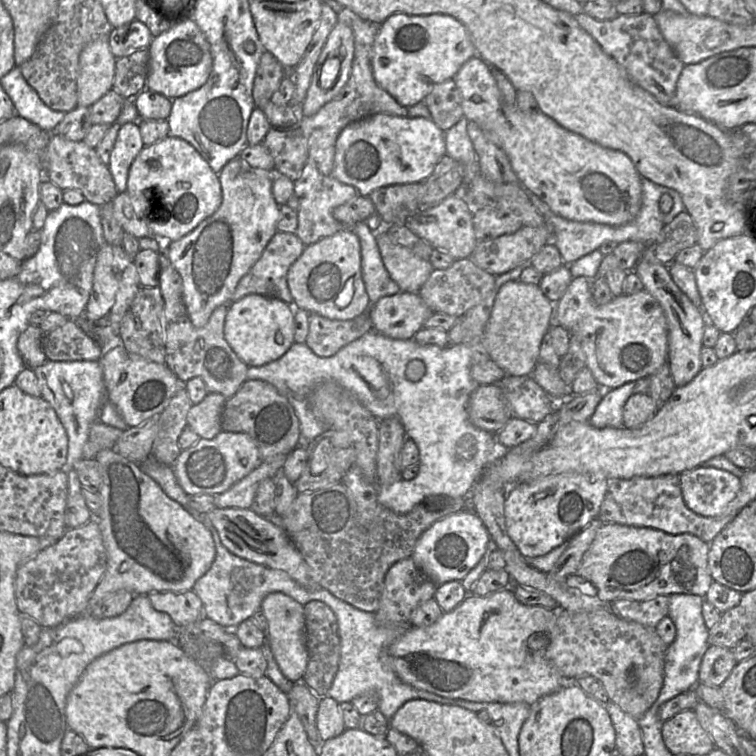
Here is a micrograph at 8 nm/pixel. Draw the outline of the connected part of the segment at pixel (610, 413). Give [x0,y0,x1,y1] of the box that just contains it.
[589,378,649,428]

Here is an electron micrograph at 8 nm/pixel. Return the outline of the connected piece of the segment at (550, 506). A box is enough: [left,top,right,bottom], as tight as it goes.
[504,472,608,560]

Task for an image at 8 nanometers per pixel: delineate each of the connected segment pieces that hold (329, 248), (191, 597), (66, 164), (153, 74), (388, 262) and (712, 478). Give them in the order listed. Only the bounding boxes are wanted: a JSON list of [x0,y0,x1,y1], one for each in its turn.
[[287,229,371,320],[147,590,203,629],[45,134,118,206],[146,14,212,100],[376,226,434,293],[679,466,740,517]]

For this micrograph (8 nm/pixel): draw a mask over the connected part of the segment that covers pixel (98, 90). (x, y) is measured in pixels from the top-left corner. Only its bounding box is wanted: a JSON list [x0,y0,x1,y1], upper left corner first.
[77,36,115,107]

